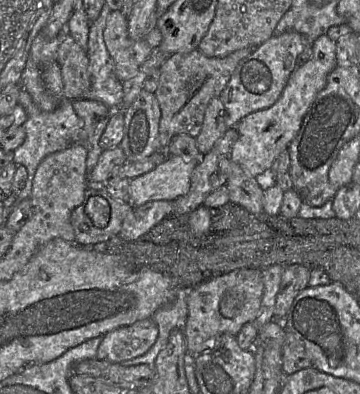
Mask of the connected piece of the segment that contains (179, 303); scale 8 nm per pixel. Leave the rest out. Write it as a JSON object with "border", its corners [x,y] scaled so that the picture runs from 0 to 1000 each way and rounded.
{"border":[[[497,734],[489,751],[469,769],[444,779],[422,799],[422,810],[439,832],[439,855],[425,878],[397,901],[342,916],[342,929],[369,926],[428,926],[428,919],[444,891],[461,878],[472,845],[483,835],[511,840],[522,805],[522,782],[517,772],[519,741],[528,734]]]}

